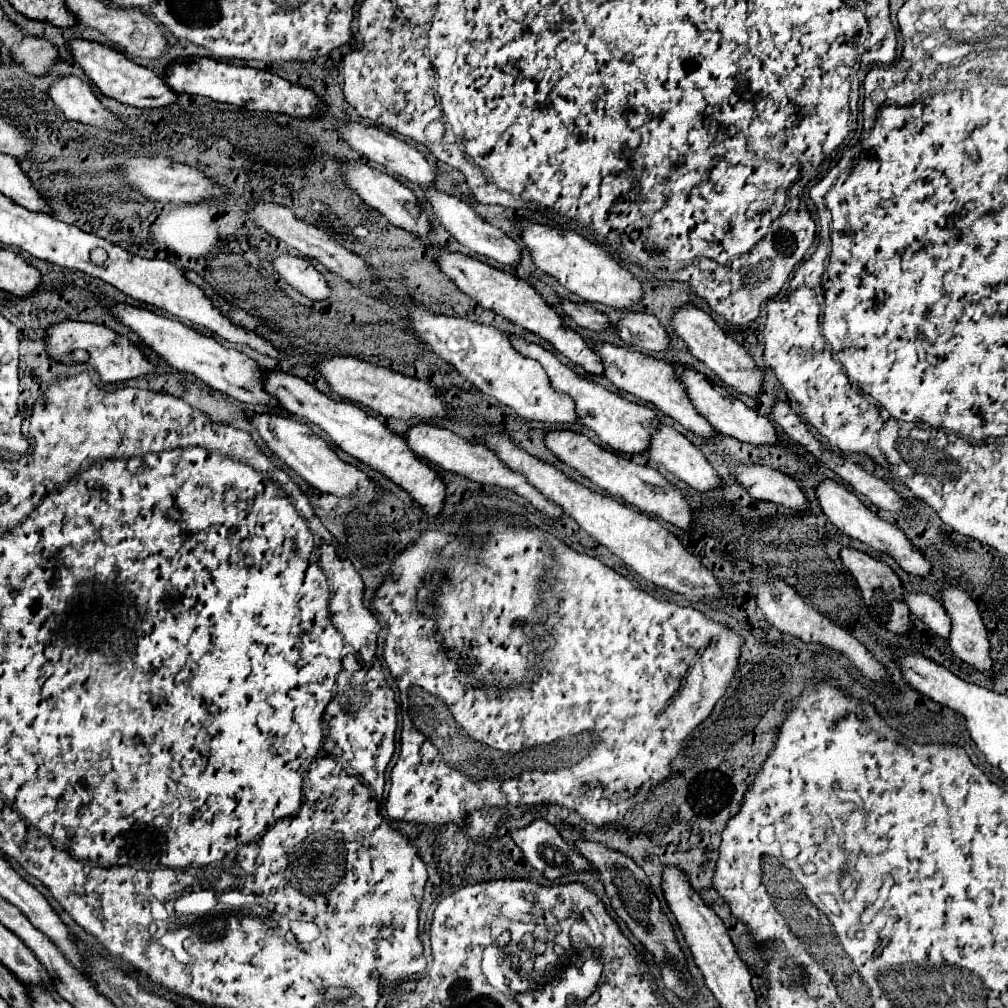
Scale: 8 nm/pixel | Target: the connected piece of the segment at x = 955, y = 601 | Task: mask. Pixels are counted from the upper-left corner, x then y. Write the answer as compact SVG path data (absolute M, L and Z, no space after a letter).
M947 584L945 592L943 592L943 598L941 598L951 622L953 622L953 628L951 628L951 638L949 638L949 644L951 644L951 650L957 658L961 658L963 662L971 664L975 670L979 670L983 676L987 678L993 678L993 662L991 662L991 644L989 644L989 638L987 638L987 628L983 626L981 622L981 616L979 616L979 610L977 610L977 604L969 598L969 594L955 586L955 584Z

